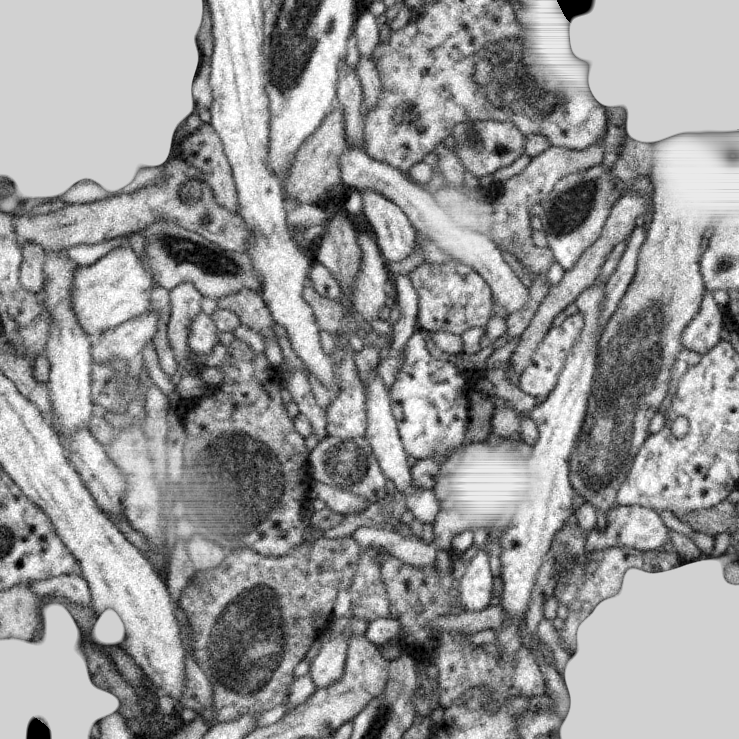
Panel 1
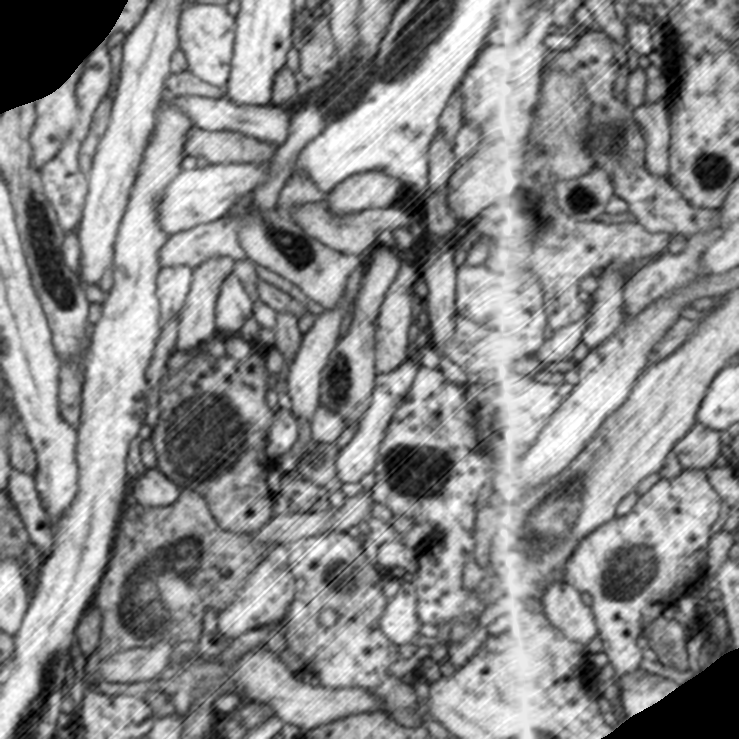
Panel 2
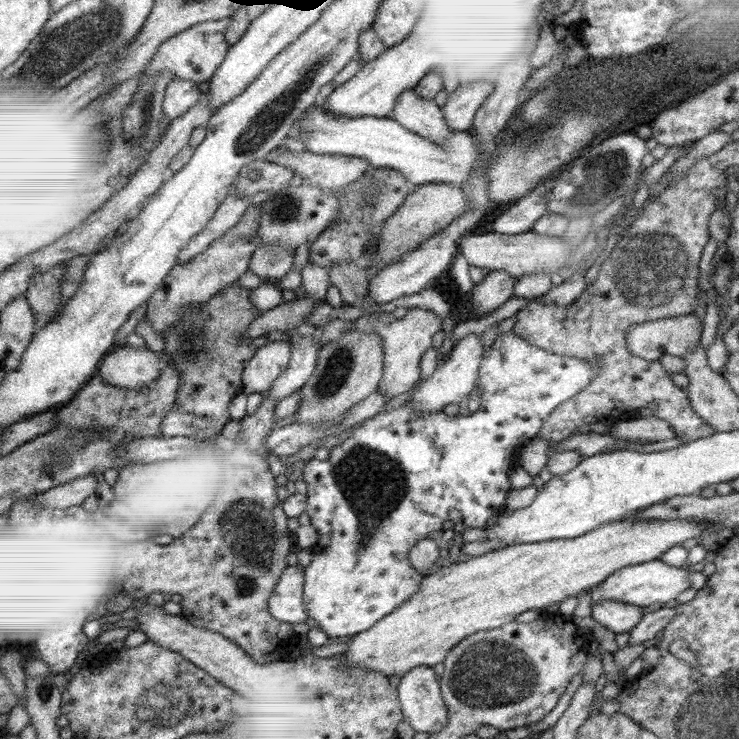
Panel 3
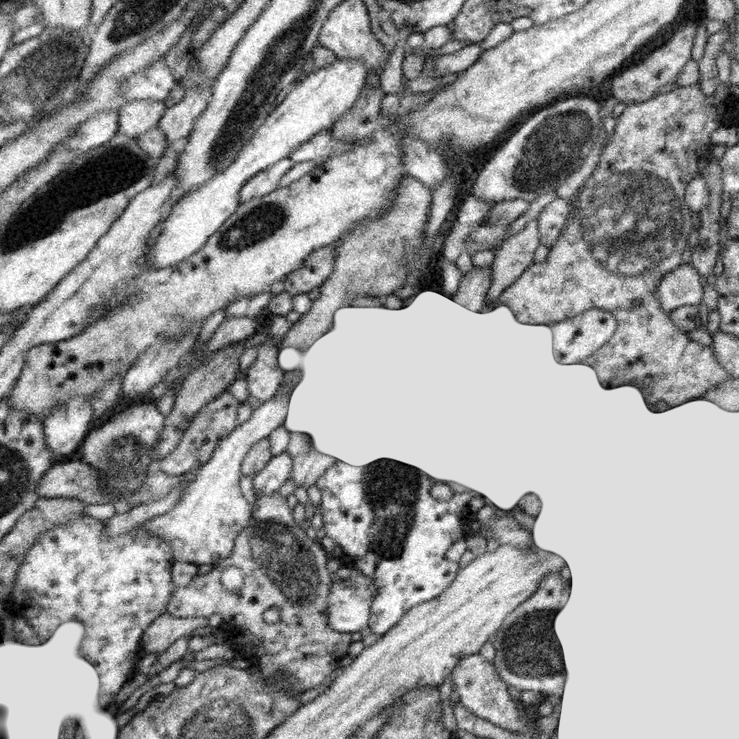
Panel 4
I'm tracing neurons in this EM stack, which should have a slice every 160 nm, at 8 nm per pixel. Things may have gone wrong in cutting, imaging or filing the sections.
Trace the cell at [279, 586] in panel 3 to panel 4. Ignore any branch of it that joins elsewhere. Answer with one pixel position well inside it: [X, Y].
[350, 596]

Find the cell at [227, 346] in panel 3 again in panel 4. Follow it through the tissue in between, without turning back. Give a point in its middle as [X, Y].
[214, 423]

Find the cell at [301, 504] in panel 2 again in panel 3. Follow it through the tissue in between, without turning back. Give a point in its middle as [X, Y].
[223, 571]

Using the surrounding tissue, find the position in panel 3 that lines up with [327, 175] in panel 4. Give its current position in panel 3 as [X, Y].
[360, 171]

